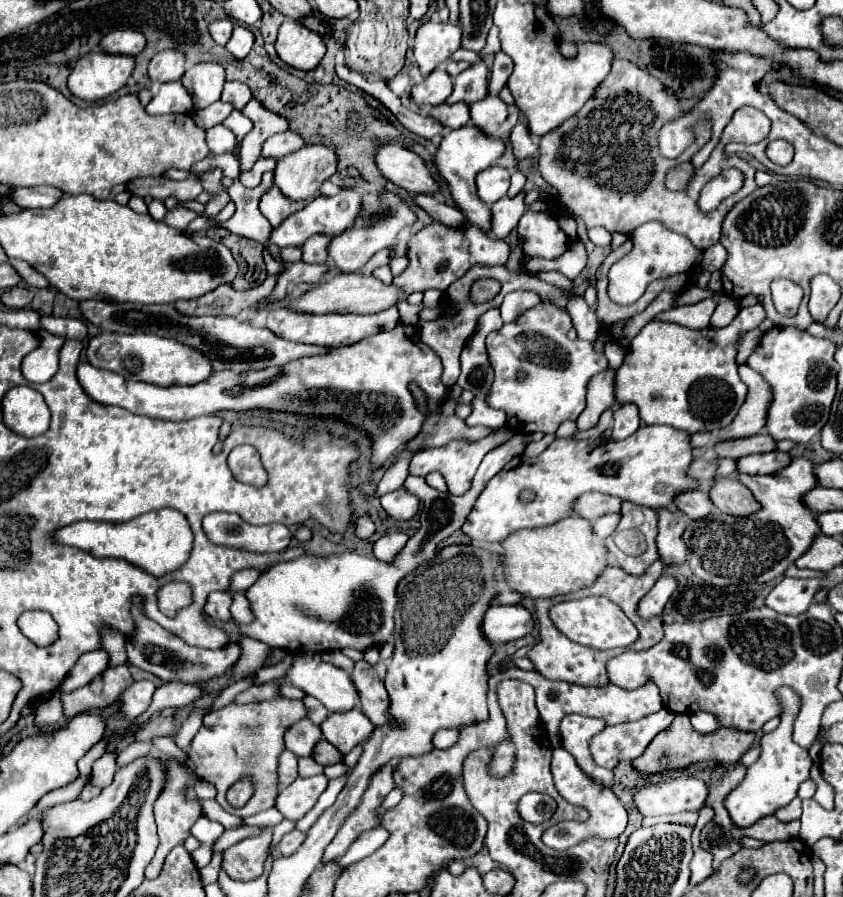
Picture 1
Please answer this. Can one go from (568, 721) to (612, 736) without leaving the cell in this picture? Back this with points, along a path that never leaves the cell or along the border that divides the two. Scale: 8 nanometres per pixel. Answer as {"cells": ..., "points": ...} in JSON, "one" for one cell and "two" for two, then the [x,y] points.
{"cells":"two","points":[[609,725],[602,733],[593,737],[590,750],[597,765],[612,770]]}

